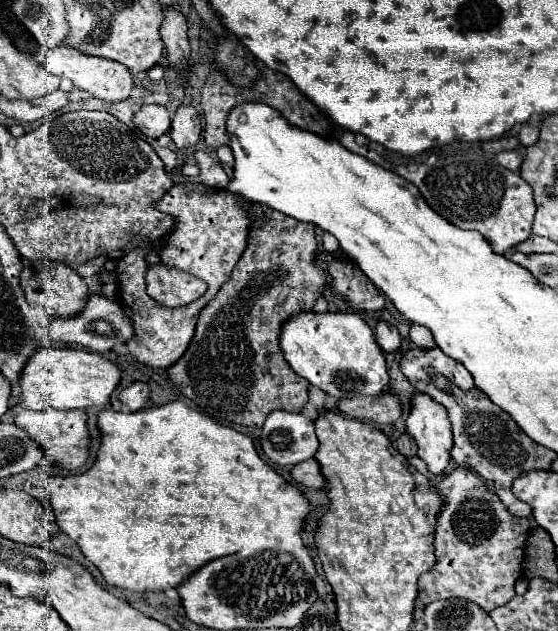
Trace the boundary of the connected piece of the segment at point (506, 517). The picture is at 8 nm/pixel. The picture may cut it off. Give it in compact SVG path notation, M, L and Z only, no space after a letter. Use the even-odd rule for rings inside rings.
M456 467L436 483L442 497L442 509L436 517L434 567L418 581L418 599L428 605L436 599L462 597L474 601L484 611L510 601L514 583L522 575L524 545L530 529L528 519L514 517L492 493L484 481L466 467ZM464 535L464 539L460 537Z

